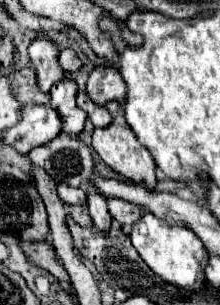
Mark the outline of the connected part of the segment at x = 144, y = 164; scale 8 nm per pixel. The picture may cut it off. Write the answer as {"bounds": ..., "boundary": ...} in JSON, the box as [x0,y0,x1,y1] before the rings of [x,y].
{"bounds":[93,100,157,190],"boundary":[[[111,100],[105,106],[111,114],[113,114],[113,122],[107,128],[95,128],[93,132],[93,150],[103,158],[103,162],[115,170],[117,174],[121,174],[123,178],[129,178],[131,182],[143,182],[149,190],[153,190],[157,178],[155,178],[155,162],[153,156],[147,154],[147,148],[143,148],[139,144],[139,140],[135,138],[133,130],[127,126],[125,118],[123,118],[123,108],[119,102]]]}

